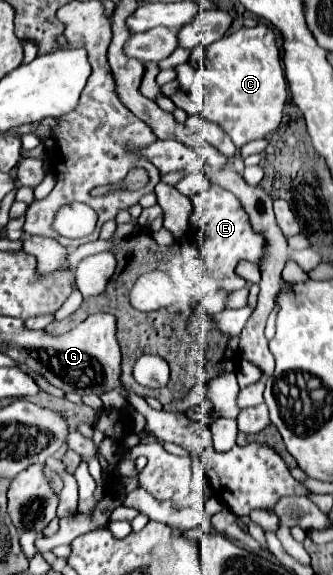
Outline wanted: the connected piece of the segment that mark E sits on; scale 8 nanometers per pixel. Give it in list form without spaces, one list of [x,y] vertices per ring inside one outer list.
[[[212,185],[210,191],[194,195],[192,205],[194,205],[194,211],[192,211],[190,223],[192,223],[192,227],[202,231],[200,247],[202,247],[208,275],[216,281],[216,285],[220,289],[242,289],[244,279],[240,279],[234,273],[234,267],[240,259],[258,263],[262,257],[262,249],[264,249],[264,237],[252,231],[250,223],[248,223],[248,215],[240,207],[240,201],[222,187]]]

